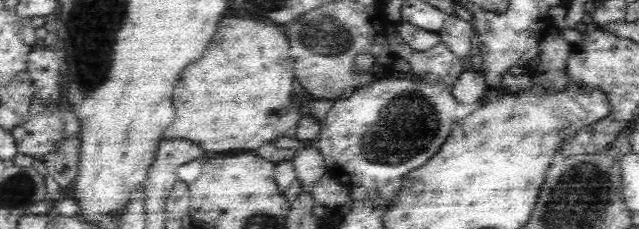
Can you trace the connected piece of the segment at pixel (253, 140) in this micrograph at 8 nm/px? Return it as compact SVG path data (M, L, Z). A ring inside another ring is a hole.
M224 18L218 26L218 32L212 36L210 44L208 44L208 50L206 54L186 66L186 70L182 70L182 76L180 80L174 84L174 94L172 94L172 100L174 100L174 110L176 110L176 118L174 122L170 124L170 128L163 132L163 138L166 141L176 140L190 140L190 142L196 142L202 150L205 152L227 152L230 154L230 150L250 150L250 152L255 152L258 146L266 144L266 142L272 142L274 138L278 136L286 137L290 136L293 130L298 126L298 121L302 114L305 113L301 104L294 104L292 100L292 80L295 76L294 60L290 56L290 42L286 38L286 34L282 34L276 26L272 24L264 24L264 22L256 22L256 20L246 20L246 18Z

